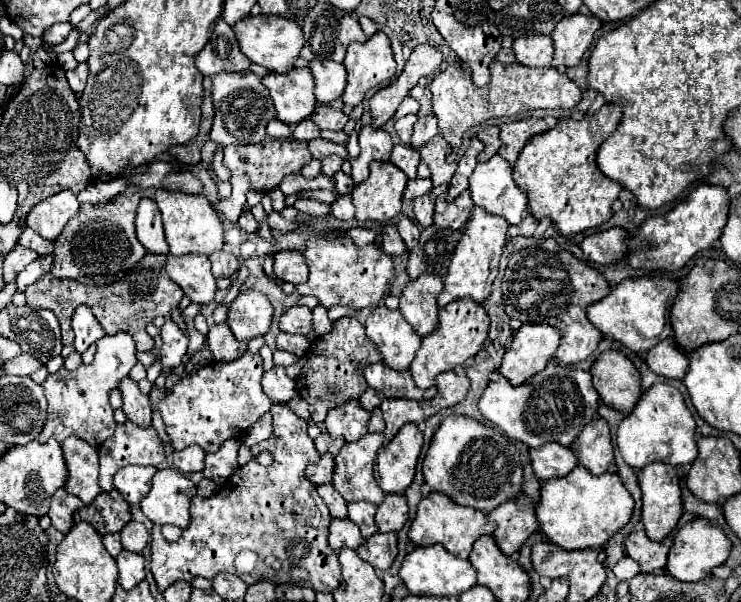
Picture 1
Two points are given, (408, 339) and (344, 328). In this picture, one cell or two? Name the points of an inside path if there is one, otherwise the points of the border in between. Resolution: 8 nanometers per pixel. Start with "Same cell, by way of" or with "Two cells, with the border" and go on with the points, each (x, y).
Two cells, with the border (365, 326), (367, 337), (370, 338), (370, 340), (374, 343), (374, 346), (377, 346), (378, 350), (382, 353), (382, 362)

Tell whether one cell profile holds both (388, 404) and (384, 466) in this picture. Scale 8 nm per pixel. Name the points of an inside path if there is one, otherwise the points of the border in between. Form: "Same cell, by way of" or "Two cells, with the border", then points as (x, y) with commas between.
Two cells, with the border (388, 442), (391, 441), (391, 439), (393, 439), (393, 437), (401, 430), (401, 427), (404, 427), (407, 423), (417, 424)

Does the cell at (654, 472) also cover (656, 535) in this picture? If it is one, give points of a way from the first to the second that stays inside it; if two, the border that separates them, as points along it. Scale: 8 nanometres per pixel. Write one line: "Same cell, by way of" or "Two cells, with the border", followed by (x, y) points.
Same cell, by way of (662, 502)

